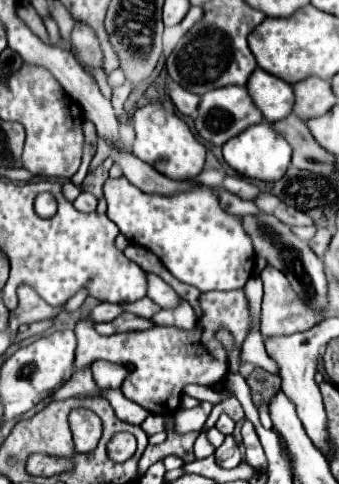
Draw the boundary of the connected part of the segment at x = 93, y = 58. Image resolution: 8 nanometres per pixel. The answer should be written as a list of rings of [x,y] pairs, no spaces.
[[[75,21],[71,31],[71,45],[85,69],[103,69],[103,51],[93,27],[83,21]]]

